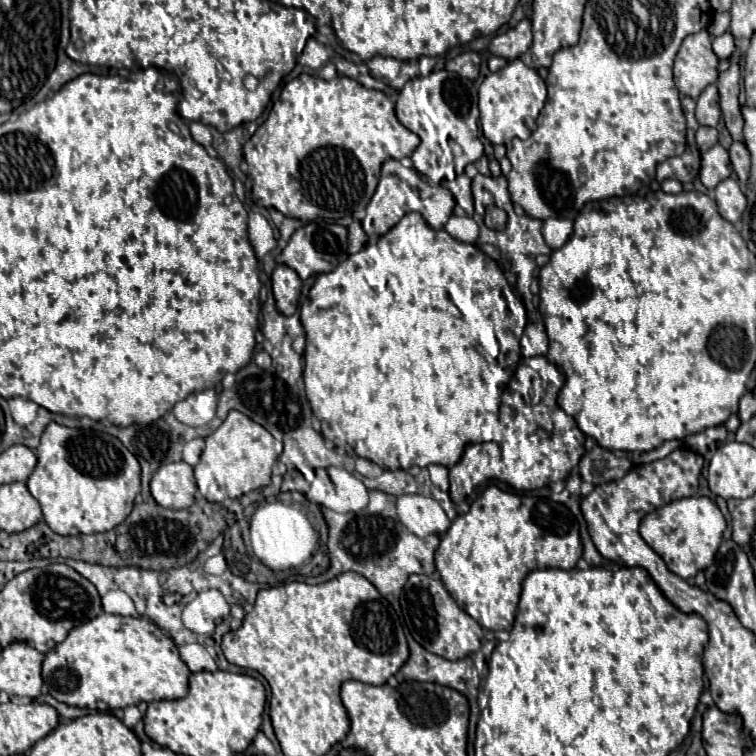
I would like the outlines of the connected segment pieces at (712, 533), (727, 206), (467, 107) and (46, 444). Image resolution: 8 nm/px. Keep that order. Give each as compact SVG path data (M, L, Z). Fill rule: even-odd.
M690 496L680 498L654 512L646 514L640 522L640 534L664 558L666 566L680 578L694 578L696 572L706 570L720 548L722 534L726 530L726 520L720 508L708 496Z
M726 178L716 186L716 206L724 220L736 224L746 208L746 196L742 194L738 182L734 178Z
M436 70L426 77L406 82L396 102L396 116L408 130L420 136L420 146L414 150L412 162L414 168L424 174L431 185L439 185L443 180L455 180L456 176L464 172L468 162L478 160L484 153L485 145L479 138L478 92L474 82L468 78L462 78L448 70Z
M50 422L36 448L38 464L28 478L26 486L30 494L40 502L46 524L56 534L96 534L116 528L132 512L134 498L140 494L140 464L136 456L116 438L106 432L66 428Z

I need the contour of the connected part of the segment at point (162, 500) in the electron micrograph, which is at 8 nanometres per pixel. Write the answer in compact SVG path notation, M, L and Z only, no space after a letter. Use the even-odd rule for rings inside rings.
M170 462L160 466L150 480L150 490L154 500L170 510L184 510L194 502L196 482L192 466L186 462Z

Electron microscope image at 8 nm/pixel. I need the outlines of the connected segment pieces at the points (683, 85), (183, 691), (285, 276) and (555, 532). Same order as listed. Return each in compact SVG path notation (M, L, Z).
M700 30L696 34L688 34L674 62L674 82L678 90L690 98L698 98L708 84L716 82L716 78L718 58L712 52L708 32Z
M100 614L98 618L76 626L60 646L46 654L42 664L42 678L50 694L68 706L90 708L98 712L136 706L140 702L176 700L188 694L190 670L182 662L178 646L166 638L162 630L148 618L126 618L114 614Z
M278 264L276 270L272 272L272 290L278 310L282 314L294 314L302 290L302 280L296 274L296 270L292 270L286 264Z
M490 486L470 506L466 514L456 516L452 520L448 532L442 536L436 548L434 560L446 590L452 594L452 598L458 602L460 608L464 608L486 630L510 630L514 624L522 580L526 578L526 574L544 568L572 570L580 560L580 556L582 546L578 522L564 504L536 496L518 496L512 492L502 492L496 486Z

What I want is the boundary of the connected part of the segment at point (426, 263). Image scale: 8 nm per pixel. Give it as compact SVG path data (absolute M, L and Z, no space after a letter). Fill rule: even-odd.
M418 212L406 214L406 218L402 218L390 232L380 236L380 240L376 244L364 246L359 252L349 255L332 272L320 274L316 278L314 286L310 288L306 304L300 310L300 320L302 320L302 326L306 330L302 376L304 376L308 402L312 406L314 416L322 424L324 438L334 442L336 448L344 448L346 452L354 452L356 456L366 458L366 460L378 464L380 468L386 468L386 470L400 470L400 468L408 470L410 466L426 468L430 464L442 464L442 466L450 468L462 458L466 444L492 441L498 444L504 441L504 426L499 420L498 412L500 394L502 394L504 386L508 384L508 380L514 376L516 367L522 359L520 338L528 322L526 315L524 304L515 295L505 275L502 274L500 266L492 258L488 258L478 246L464 244L464 242L448 236L444 230L430 228ZM390 242L400 242L400 246L396 246L396 250L388 250Z

